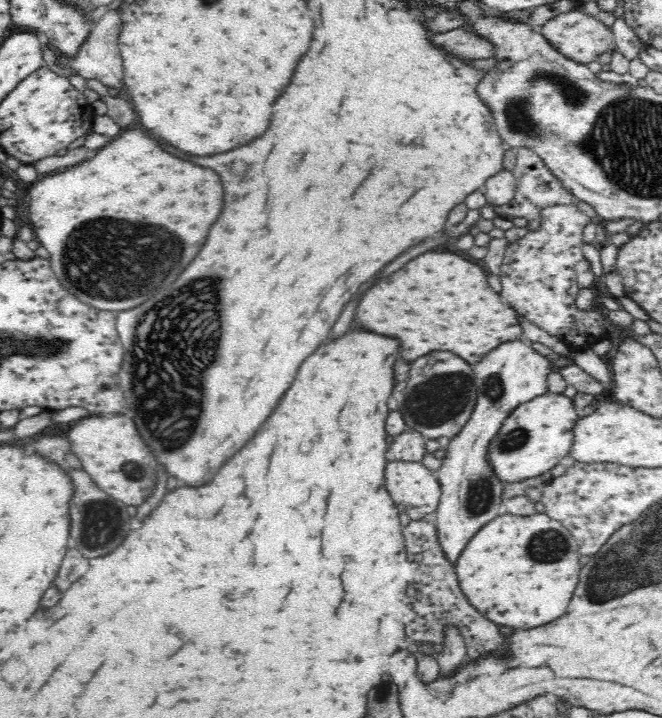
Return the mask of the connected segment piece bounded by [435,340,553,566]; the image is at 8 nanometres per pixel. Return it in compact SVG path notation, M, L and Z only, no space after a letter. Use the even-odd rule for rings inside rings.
M519 340L498 346L474 366L476 406L470 420L451 438L439 468L441 497L436 509L436 536L453 566L470 538L504 509L504 484L493 473L488 461L490 441L517 406L548 393L548 374L551 372L552 364L547 358Z

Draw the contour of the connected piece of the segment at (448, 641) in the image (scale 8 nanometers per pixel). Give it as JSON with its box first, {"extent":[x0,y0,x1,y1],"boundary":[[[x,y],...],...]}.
{"extent":[435,625,467,676],"boundary":[[[448,625],[445,628],[445,637],[442,651],[435,659],[440,665],[440,676],[451,675],[456,668],[467,661],[466,643],[462,641],[462,633],[458,633],[456,625]]]}

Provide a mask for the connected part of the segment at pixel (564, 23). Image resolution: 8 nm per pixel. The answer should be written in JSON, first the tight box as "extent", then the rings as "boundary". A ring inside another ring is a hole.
{"extent":[542,8,616,64],"boundary":[[[578,8],[566,10],[566,14],[558,14],[558,18],[552,18],[550,22],[546,22],[542,26],[542,34],[560,54],[582,64],[590,64],[596,61],[600,54],[616,47],[611,27]]]}

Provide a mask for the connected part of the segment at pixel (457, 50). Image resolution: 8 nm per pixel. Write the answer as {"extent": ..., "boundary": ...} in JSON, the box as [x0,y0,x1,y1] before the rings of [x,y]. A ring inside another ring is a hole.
{"extent":[434,28,494,59],"boundary":[[[458,28],[444,34],[436,34],[434,42],[446,48],[448,52],[456,54],[458,58],[480,59],[494,56],[494,46],[490,46],[486,38],[478,38],[476,34],[472,34],[472,30],[468,28]]]}

